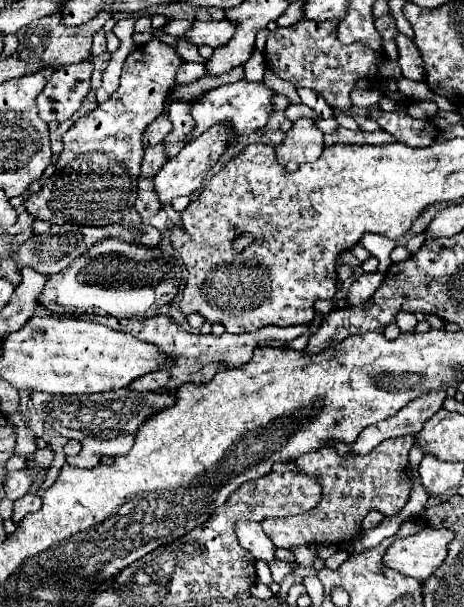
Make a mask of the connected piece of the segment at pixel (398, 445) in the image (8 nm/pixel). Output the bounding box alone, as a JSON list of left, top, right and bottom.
[262,436,412,548]

